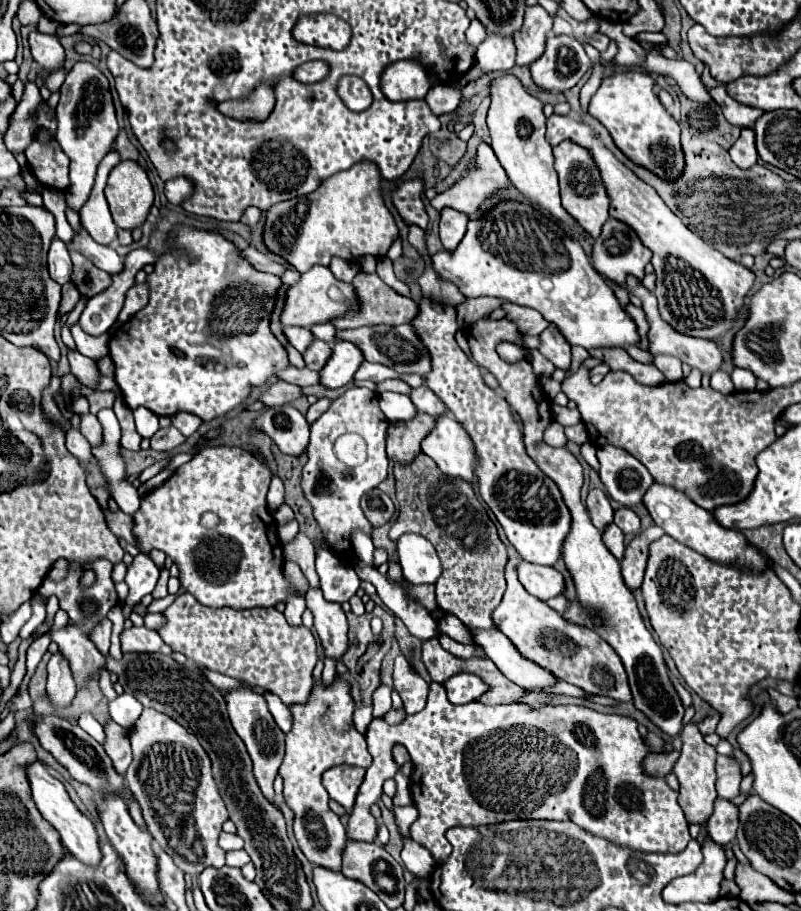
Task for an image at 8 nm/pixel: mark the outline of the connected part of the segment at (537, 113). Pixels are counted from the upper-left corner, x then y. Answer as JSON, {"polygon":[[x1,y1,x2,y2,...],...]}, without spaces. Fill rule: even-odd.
{"polygon":[[515,76,497,78,491,86,491,108,487,116,487,126,491,134,491,148,505,168,511,184,535,206,551,212,557,220,567,222,569,226,577,226,577,222,561,208,559,188,557,188,557,172,553,168,551,144,545,138,545,114,543,102,527,94,521,82]]}

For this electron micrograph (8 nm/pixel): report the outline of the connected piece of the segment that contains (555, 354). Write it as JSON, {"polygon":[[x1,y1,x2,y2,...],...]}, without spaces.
{"polygon":[[549,326,543,334,541,334,541,352,555,364,555,368,561,370,569,370,571,368,571,346,567,344,567,340,557,332,555,326]]}

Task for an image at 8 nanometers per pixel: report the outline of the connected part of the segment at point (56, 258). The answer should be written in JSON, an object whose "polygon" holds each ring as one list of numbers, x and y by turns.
{"polygon":[[55,238,53,244,51,244,51,248,49,248,47,264,49,264,49,274,51,274,51,278,53,278,57,284,63,286,65,282,71,280,73,264,71,264,71,258,69,258,67,244,61,242,59,238]]}

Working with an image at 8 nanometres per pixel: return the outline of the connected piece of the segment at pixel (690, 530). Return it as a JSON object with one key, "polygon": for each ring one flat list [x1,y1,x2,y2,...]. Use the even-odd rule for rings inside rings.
{"polygon":[[653,482,653,486,643,496,643,504,649,510,655,524,661,526,665,534,669,534,677,542,701,552,703,556,709,556,711,560,717,560,721,564,739,564,739,566,743,566,747,570,753,570,753,572,761,572,761,570,767,568,765,556,755,546,749,546,741,532,721,528,713,520,711,512,707,512,707,510,699,508,697,504,693,504,693,500,689,500,683,492,677,492,671,486]]}

